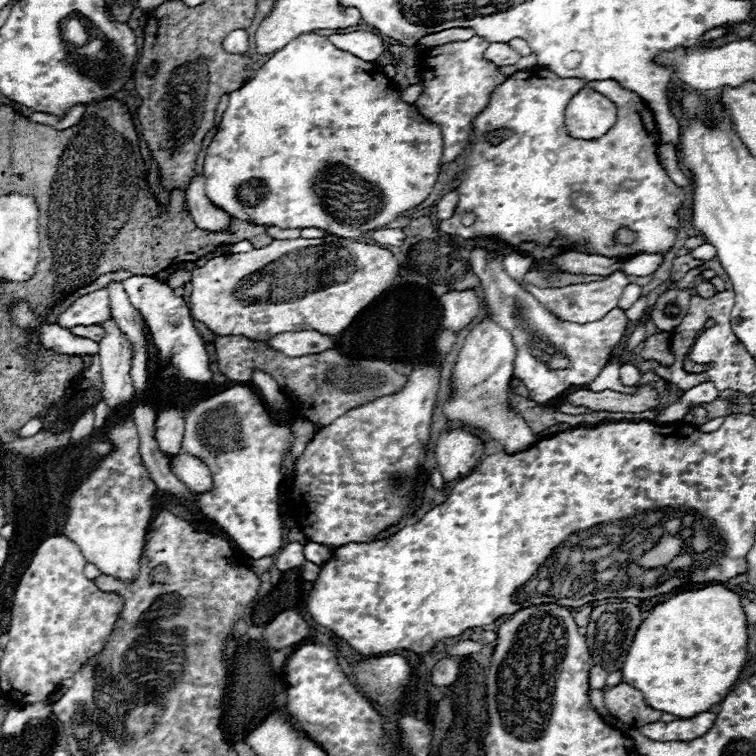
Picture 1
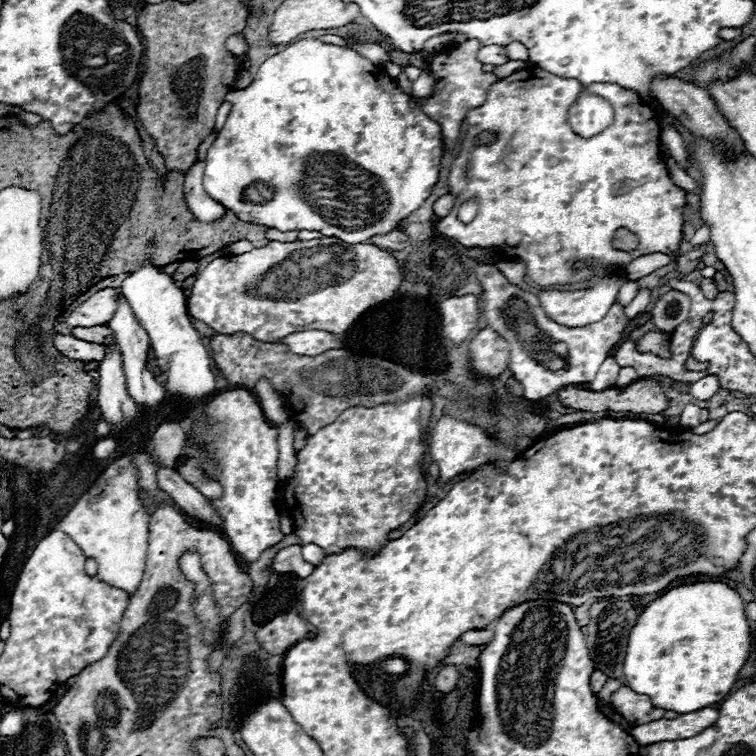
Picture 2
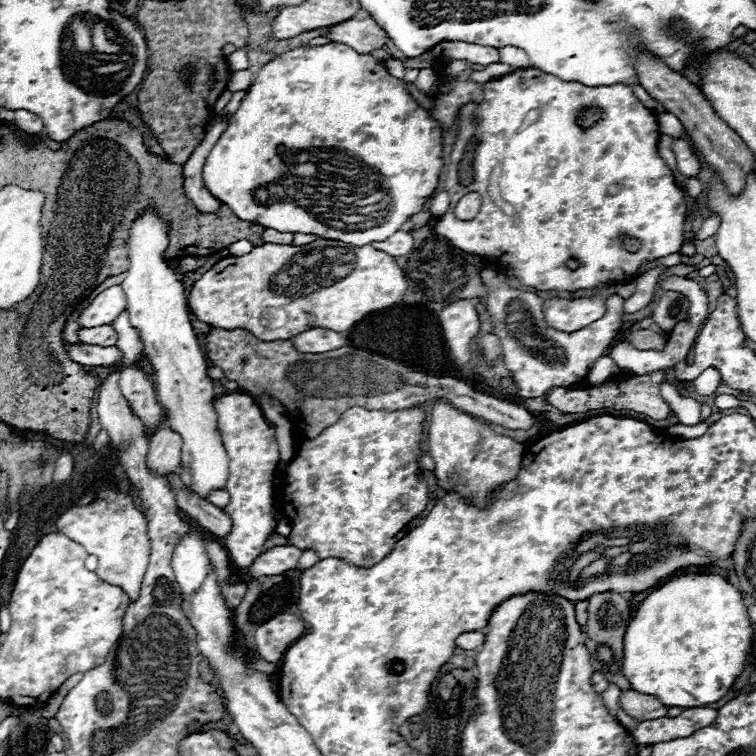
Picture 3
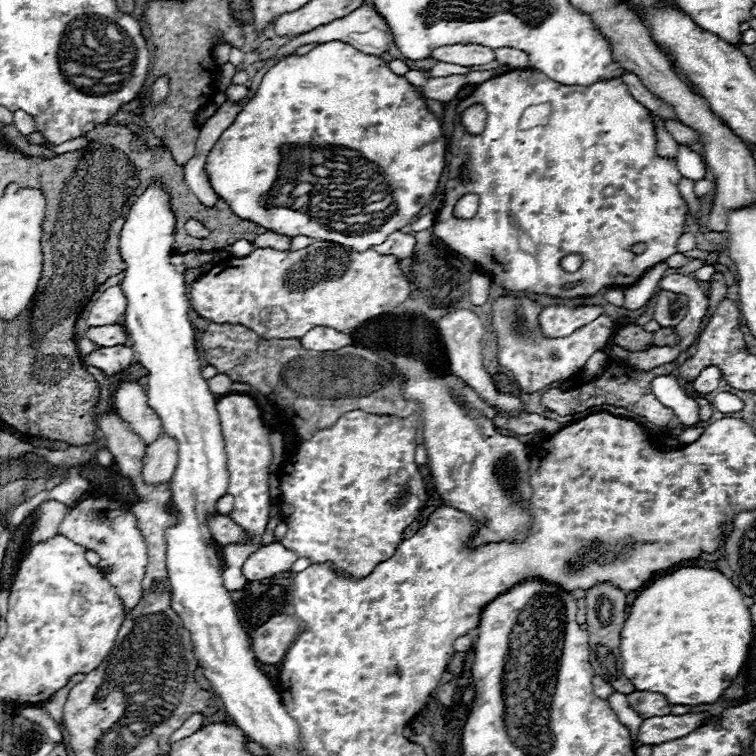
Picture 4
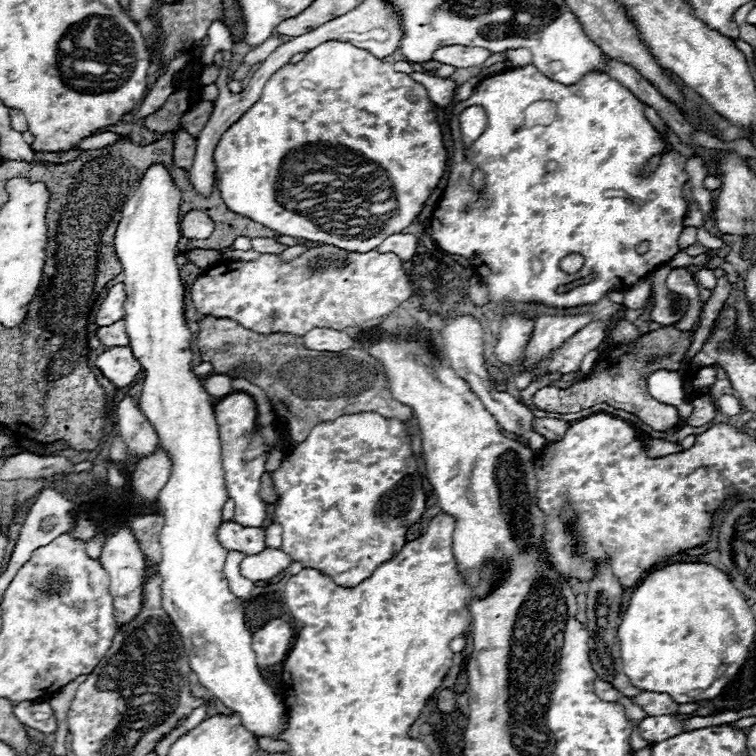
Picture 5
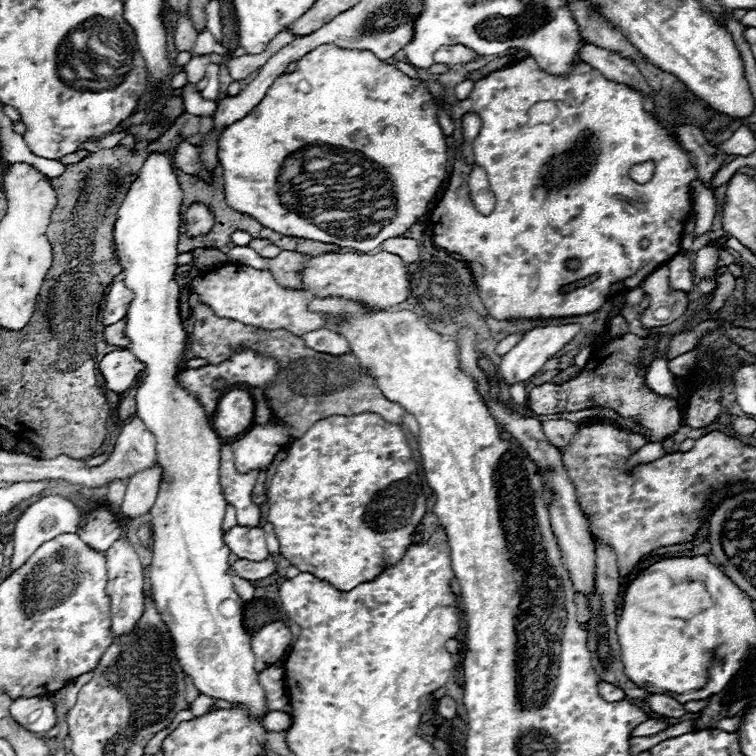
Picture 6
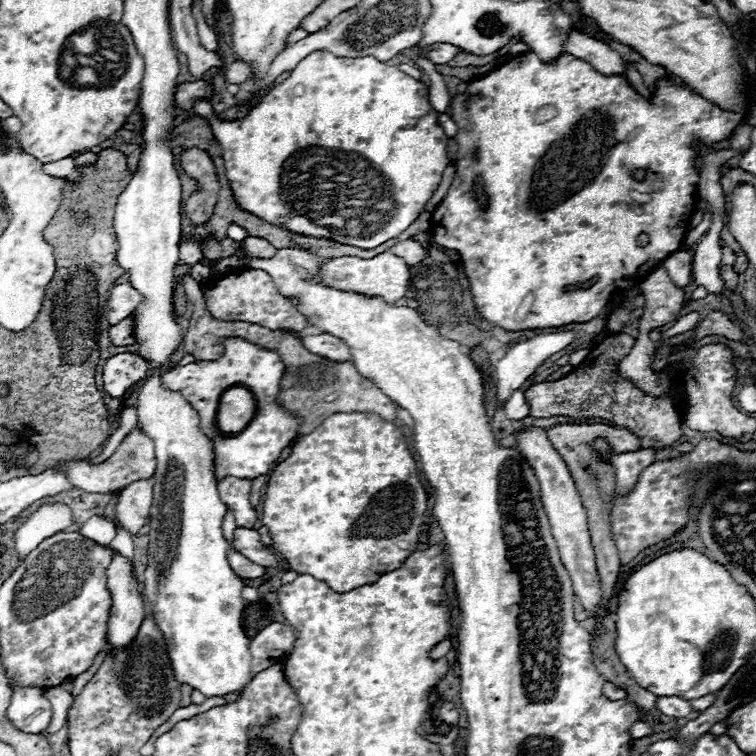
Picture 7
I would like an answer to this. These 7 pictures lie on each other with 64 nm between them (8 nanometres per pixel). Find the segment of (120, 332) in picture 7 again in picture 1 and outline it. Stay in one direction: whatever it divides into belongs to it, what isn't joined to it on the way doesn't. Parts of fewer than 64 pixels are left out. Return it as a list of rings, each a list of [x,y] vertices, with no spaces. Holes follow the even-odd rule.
[[[76,326],[76,328],[72,328],[70,332],[72,332],[74,336],[90,338],[90,340],[94,340],[94,342],[100,342],[102,336],[104,336],[104,328],[102,328],[102,326],[92,326],[92,328],[80,328],[80,326]]]

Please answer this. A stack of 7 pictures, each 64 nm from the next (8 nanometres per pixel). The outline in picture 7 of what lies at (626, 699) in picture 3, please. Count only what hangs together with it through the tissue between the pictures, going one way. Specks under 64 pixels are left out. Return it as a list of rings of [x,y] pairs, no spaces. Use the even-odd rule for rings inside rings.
[[[664,696],[664,698],[658,698],[656,700],[656,708],[660,708],[660,712],[664,716],[672,716],[672,718],[684,718],[688,716],[692,710],[690,702],[680,698],[680,696]]]

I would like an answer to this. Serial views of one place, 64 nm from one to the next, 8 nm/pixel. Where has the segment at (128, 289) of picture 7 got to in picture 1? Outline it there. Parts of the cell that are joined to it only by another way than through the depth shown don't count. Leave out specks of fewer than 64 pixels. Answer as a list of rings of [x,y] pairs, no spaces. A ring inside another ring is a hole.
[[[96,290],[88,296],[82,296],[76,300],[58,320],[60,326],[64,328],[74,328],[74,326],[92,326],[92,324],[102,324],[110,318],[110,298],[108,290]]]

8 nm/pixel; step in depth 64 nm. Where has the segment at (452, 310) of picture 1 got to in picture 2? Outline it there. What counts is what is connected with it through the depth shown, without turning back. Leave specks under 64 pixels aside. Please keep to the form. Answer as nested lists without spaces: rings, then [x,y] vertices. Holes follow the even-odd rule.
[[[460,296],[448,298],[440,304],[442,336],[454,346],[462,346],[464,340],[474,332],[478,324],[478,298]]]

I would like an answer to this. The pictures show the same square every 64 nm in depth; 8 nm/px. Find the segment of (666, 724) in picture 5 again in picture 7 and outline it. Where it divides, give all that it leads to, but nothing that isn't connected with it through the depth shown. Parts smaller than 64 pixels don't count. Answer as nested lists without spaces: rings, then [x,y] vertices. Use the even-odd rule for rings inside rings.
[[[644,720],[634,722],[634,724],[630,726],[630,730],[628,730],[628,734],[632,736],[632,740],[644,738],[644,736],[648,736],[650,732],[652,732],[652,724],[650,724],[650,722],[644,722]]]

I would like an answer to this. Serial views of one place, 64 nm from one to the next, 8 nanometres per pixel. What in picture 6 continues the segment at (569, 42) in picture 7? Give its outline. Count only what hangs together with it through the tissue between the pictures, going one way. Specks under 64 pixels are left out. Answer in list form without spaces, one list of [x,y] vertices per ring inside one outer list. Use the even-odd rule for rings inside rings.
[[[584,42],[582,48],[578,50],[578,56],[580,56],[580,60],[584,60],[586,64],[590,64],[592,68],[600,70],[608,80],[622,82],[622,84],[626,84],[626,86],[630,86],[630,88],[634,88],[634,90],[636,90],[636,88],[642,88],[644,92],[650,94],[650,88],[648,88],[648,84],[644,82],[644,78],[642,78],[642,74],[638,72],[638,68],[636,68],[630,60],[618,56],[616,52],[610,52],[610,50],[604,50],[604,48],[596,46],[596,44]]]

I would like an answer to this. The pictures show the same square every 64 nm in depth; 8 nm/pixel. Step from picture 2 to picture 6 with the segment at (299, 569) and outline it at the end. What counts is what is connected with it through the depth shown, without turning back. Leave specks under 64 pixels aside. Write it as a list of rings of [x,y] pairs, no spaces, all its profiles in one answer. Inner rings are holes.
[[[270,556],[264,562],[252,562],[252,560],[246,560],[246,558],[238,558],[234,562],[234,572],[240,578],[246,578],[246,580],[262,580],[262,578],[270,576],[274,572],[274,568],[276,568],[274,556]]]

